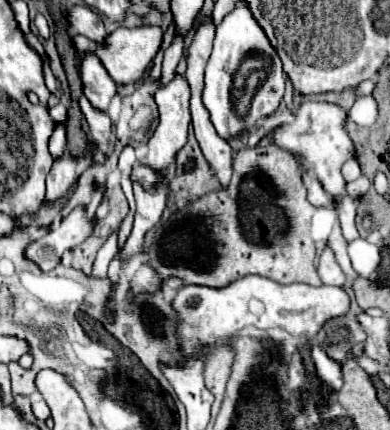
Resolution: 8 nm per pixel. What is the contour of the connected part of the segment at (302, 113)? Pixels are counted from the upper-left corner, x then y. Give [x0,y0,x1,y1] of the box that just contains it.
[266,101,354,207]

